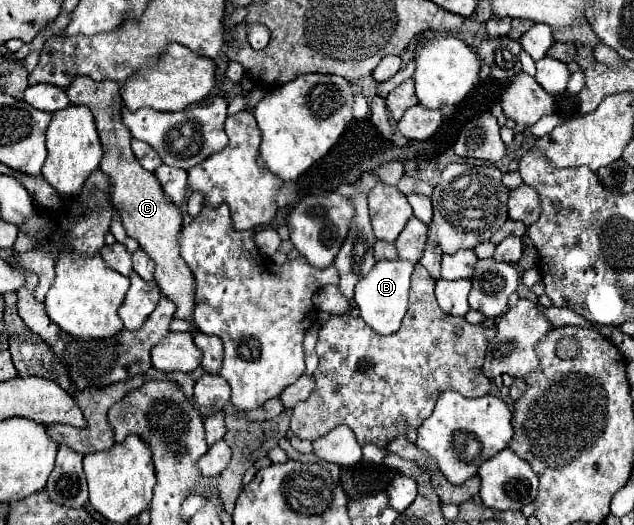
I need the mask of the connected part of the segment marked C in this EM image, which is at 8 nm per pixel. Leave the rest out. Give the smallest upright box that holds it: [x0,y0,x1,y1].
[67,76,199,336]

